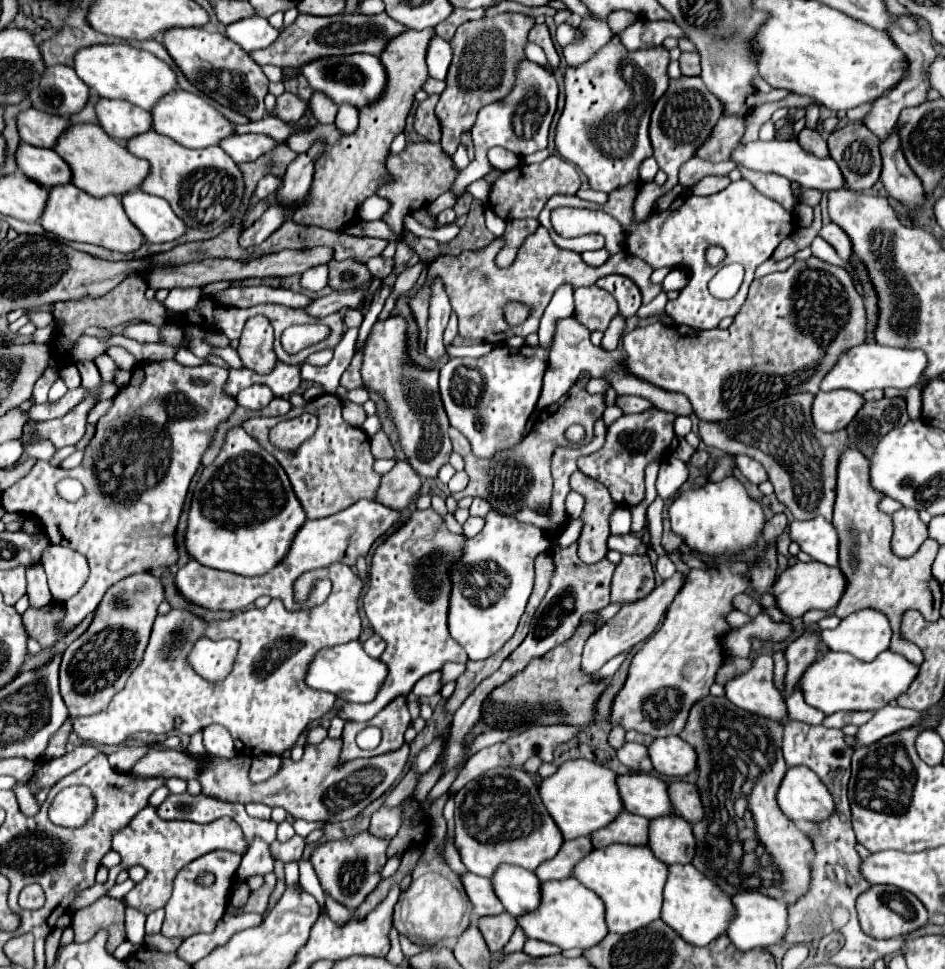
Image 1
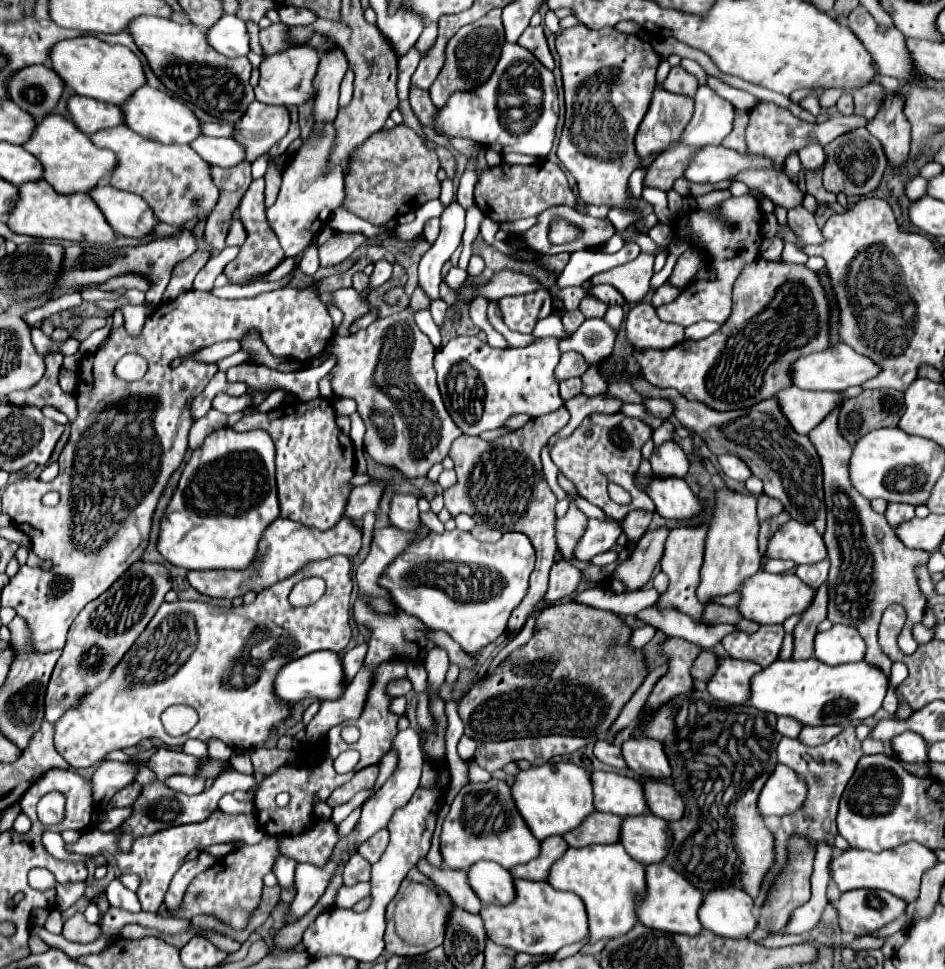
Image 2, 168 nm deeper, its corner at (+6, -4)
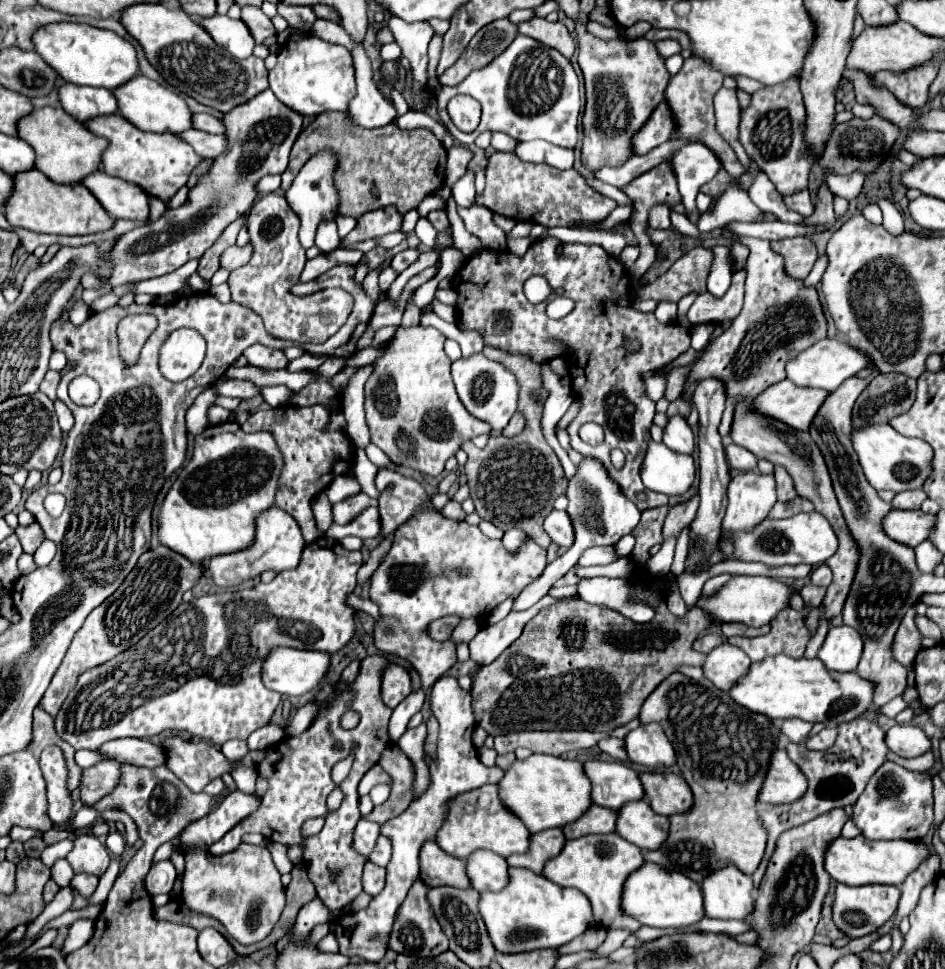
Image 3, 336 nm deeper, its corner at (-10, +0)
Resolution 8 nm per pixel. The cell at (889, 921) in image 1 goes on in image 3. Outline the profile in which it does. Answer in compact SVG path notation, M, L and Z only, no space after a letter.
M838 884L836 886L836 900L834 900L834 922L836 926L852 936L864 936L870 932L876 932L880 926L884 926L896 912L898 908L898 900L900 900L900 888L898 886L880 886L880 884L872 884L872 886L846 886L846 884Z

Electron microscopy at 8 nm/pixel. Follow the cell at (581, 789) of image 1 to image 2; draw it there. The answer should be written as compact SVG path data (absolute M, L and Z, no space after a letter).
M570 762L542 764L520 770L514 776L514 784L510 788L520 816L524 816L524 822L528 824L528 828L532 828L532 836L536 836L538 840L570 832L580 826L584 816L594 812L590 774Z

